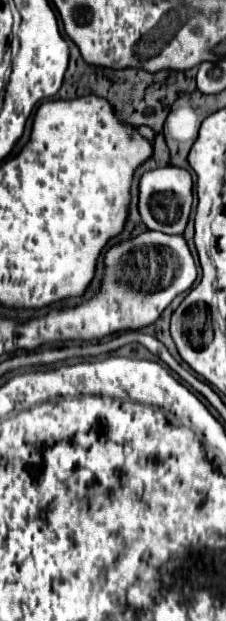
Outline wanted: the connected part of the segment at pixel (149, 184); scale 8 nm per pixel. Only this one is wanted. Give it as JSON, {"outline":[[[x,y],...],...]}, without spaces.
{"outline":[[[166,166],[150,170],[140,180],[140,202],[138,210],[142,216],[142,222],[148,226],[148,230],[158,230],[164,234],[182,234],[190,210],[192,210],[192,176],[184,168]]]}

